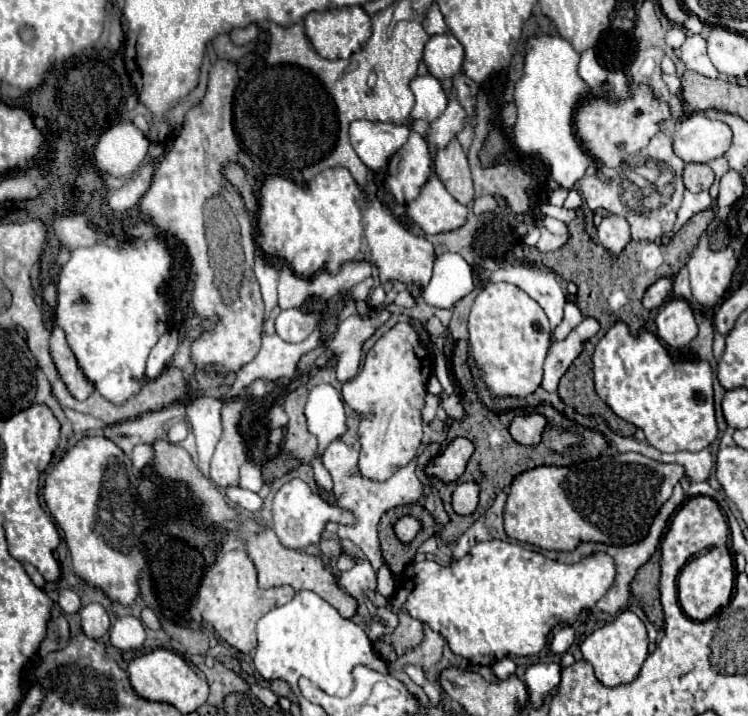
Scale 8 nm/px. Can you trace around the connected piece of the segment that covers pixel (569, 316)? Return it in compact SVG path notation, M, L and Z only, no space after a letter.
M567 302L563 322L561 322L561 324L557 326L557 330L555 330L555 338L557 338L557 340L565 340L583 320L585 320L585 316L579 312L579 306L573 304L573 302Z

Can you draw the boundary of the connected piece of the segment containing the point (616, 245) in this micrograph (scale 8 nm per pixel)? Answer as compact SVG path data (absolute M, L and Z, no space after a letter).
M609 214L597 226L597 238L599 238L599 244L603 244L609 252L619 256L623 252L625 244L631 240L631 234L629 234L627 222L621 216Z

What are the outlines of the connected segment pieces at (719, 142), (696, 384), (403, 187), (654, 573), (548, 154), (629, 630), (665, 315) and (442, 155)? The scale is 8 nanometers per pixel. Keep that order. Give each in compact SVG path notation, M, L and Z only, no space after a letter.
M703 110L679 118L673 126L673 152L683 162L709 164L721 158L731 146L731 128L721 120L709 118Z
M615 324L597 344L593 372L599 398L609 404L617 416L641 428L649 444L657 450L699 452L715 442L713 374L707 362L679 362L669 356L653 334L641 332L635 338L625 324Z
M411 130L407 142L395 156L389 160L387 168L387 186L395 200L407 206L419 196L423 186L433 174L433 154L427 146L427 140Z
M661 546L655 550L651 560L643 568L639 568L631 584L631 592L637 596L649 620L663 620L659 580L661 580Z
M535 36L527 42L525 74L515 86L515 146L523 154L539 158L547 166L547 180L567 190L575 188L589 166L589 156L573 132L573 110L583 98L595 94L579 78L577 64L579 54L567 40L559 36Z
M623 610L613 622L603 624L593 634L589 634L585 638L585 642L581 644L581 652L583 652L583 658L593 664L595 676L605 686L627 684L627 682L637 678L637 674L639 674L647 654L649 654L647 652L647 630L645 630L645 624L635 612Z
M671 298L655 318L657 336L671 348L689 344L697 336L697 324L689 302L681 298Z
M457 142L437 152L435 174L443 182L447 192L451 192L455 200L459 200L459 204L467 206L473 200L473 182L471 182L467 156Z

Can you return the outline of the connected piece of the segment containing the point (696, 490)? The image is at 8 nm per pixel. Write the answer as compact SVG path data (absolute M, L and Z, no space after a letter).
M697 482L697 484L691 484L689 490L687 490L689 496L699 496L699 494L705 494L705 496L717 496L717 492L707 484L707 482Z

